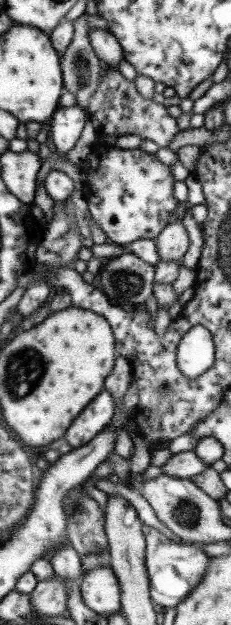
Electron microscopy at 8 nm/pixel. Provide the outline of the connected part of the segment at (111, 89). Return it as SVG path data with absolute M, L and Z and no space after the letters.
M106 67L97 92L91 97L89 114L91 124L97 135L139 135L144 140L152 140L161 148L167 148L181 133L177 120L170 116L167 107L152 99L145 99L135 88L135 82L129 81L118 69Z

